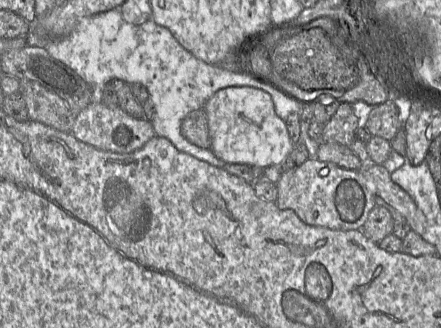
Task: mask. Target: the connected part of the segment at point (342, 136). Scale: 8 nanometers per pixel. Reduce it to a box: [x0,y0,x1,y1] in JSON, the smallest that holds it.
[322,103,358,146]

